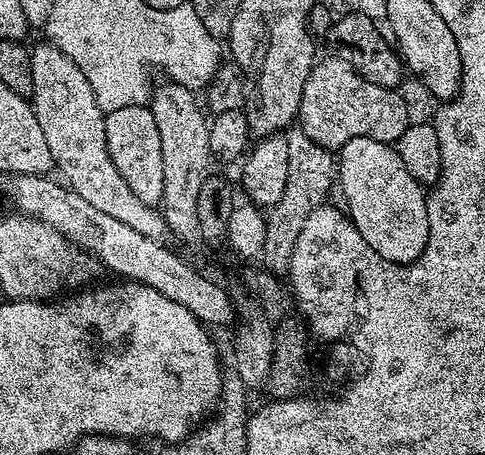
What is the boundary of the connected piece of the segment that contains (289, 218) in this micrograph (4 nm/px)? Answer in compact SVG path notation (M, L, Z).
M294 129L286 135L288 141L288 185L284 185L284 193L280 201L276 201L269 208L266 215L266 240L262 246L261 262L266 262L265 270L289 272L290 258L296 249L296 241L304 223L314 212L315 207L321 207L327 202L326 194L336 183L336 155L335 152L324 149L312 141L300 129Z

